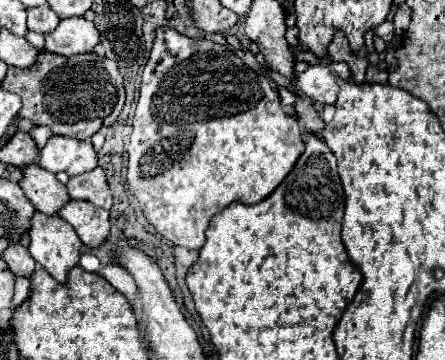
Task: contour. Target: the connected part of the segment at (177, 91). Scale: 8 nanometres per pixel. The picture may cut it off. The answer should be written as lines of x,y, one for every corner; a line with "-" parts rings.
164,25
156,31
156,41
154,41
148,65
144,67
144,73
142,73
142,93
138,99
138,107
136,107
136,115
134,115
134,131
132,131
130,147
128,147
128,155
130,155
128,157
128,185
130,185
132,193
138,197
146,219
156,227
156,231
160,235
170,239
174,245
180,245
186,249
200,249
206,241
204,233
210,225
210,219
218,211
228,207
232,201
240,201
240,203
264,201
264,197
268,197
284,181
284,177
292,171
292,167
296,165
296,161
302,153
304,153
304,139
302,139
300,125
292,115
284,113
278,91
264,73
256,73
256,71
248,69
244,65
244,61
228,49
228,45
220,45
220,43
214,43
208,39
196,41
186,35
180,35
176,29
172,29
168,25

